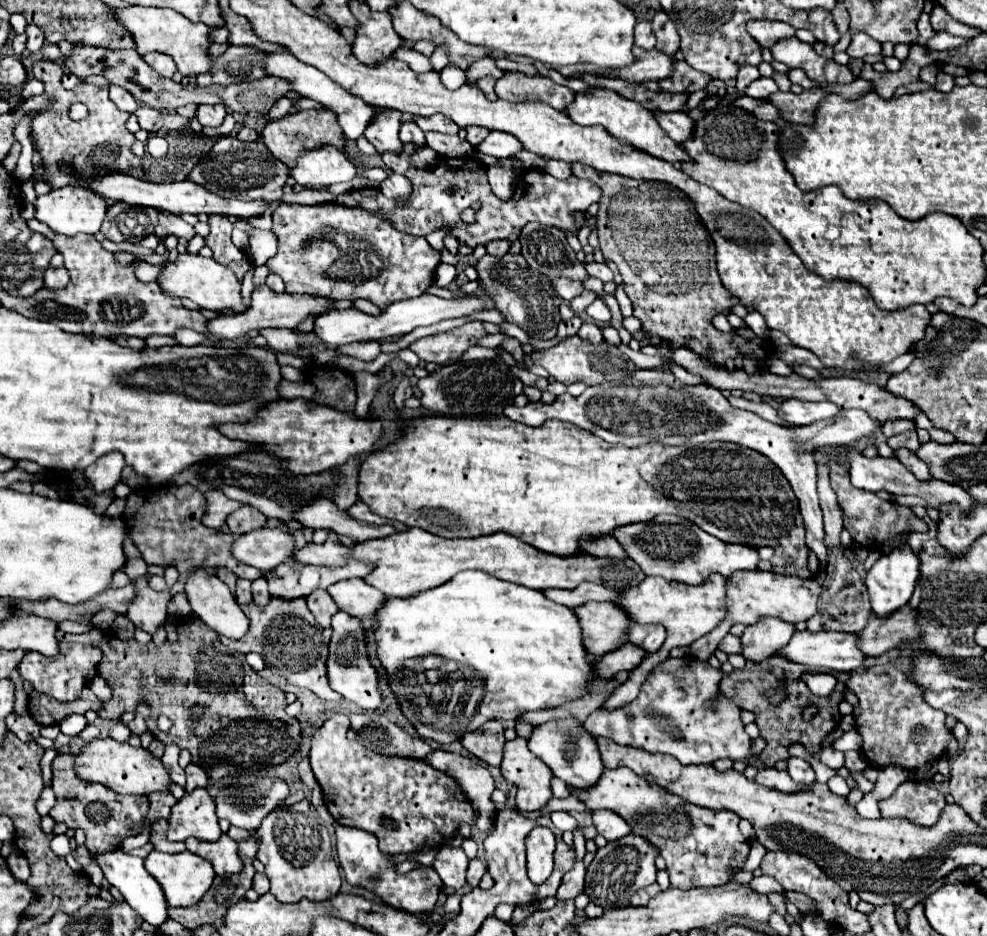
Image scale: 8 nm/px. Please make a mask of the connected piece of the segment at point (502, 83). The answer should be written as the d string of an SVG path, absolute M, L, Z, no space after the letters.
M507 72L499 78L495 92L509 102L543 102L559 112L565 112L575 100L571 88L559 86L545 76L527 76L521 72Z

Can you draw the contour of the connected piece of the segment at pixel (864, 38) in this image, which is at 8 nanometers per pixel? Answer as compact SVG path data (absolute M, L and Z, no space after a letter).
M859 32L853 36L851 44L845 50L851 58L865 58L865 56L875 56L881 54L881 44L877 40L873 40L871 36L867 36L865 32Z

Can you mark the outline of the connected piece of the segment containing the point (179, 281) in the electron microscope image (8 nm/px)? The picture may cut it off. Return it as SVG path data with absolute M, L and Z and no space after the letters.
M189 252L179 254L175 262L169 264L163 262L157 284L161 286L163 294L169 294L173 298L189 298L195 304L199 304L199 308L217 310L217 312L233 308L235 312L245 312L241 300L241 282L235 278L235 274L229 268L221 266L213 258L203 258L199 254L189 254Z

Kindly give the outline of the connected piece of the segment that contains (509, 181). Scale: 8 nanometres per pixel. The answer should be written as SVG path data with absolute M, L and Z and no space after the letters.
M505 158L505 160L501 160L501 166L489 166L487 168L489 186L491 186L493 194L501 200L509 200L513 196L513 190L515 190L517 174L511 168L513 162L515 162L513 158Z

